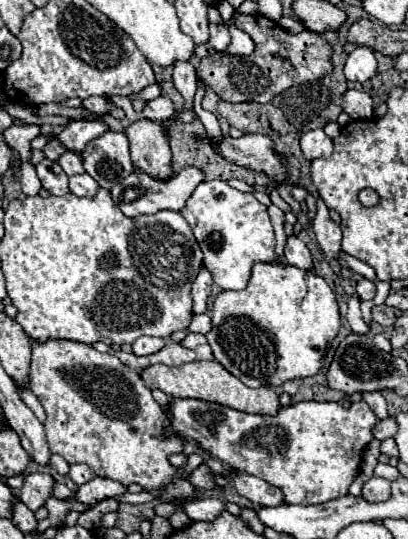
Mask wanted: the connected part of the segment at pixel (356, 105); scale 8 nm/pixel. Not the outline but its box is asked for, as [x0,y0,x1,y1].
[343,89,373,119]

